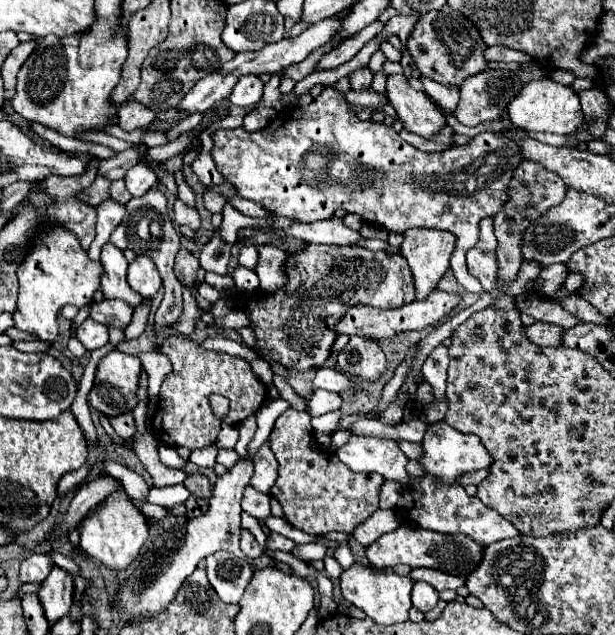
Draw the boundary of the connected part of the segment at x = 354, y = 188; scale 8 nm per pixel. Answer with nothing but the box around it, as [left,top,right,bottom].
[213,87,519,293]

